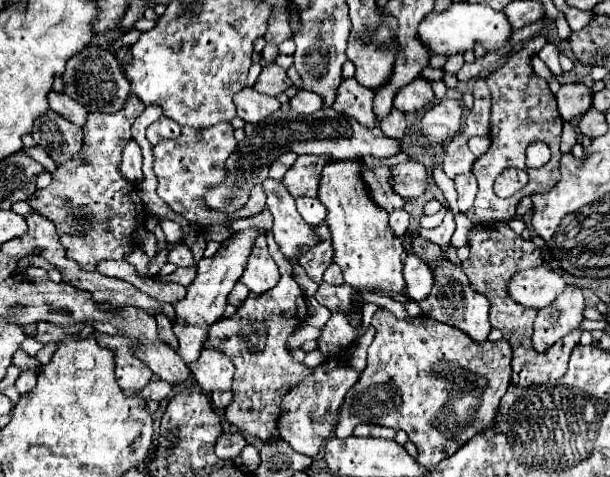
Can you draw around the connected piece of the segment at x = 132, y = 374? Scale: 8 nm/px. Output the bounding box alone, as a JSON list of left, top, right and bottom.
[97,335,151,395]

